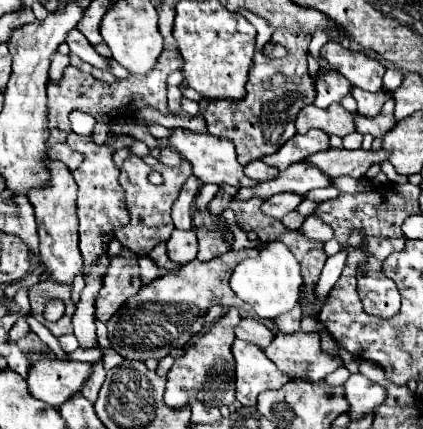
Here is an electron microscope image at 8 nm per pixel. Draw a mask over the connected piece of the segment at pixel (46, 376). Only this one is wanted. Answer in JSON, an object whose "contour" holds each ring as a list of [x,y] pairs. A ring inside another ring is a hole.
{"contour":[[[44,356],[34,360],[28,372],[28,390],[36,400],[58,408],[74,392],[80,392],[86,376],[90,374],[88,362],[68,362]]]}

